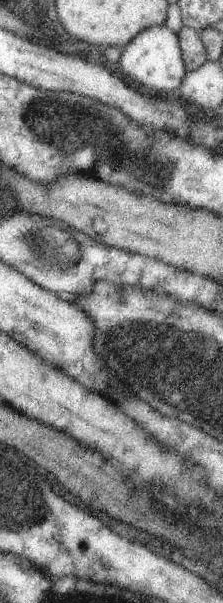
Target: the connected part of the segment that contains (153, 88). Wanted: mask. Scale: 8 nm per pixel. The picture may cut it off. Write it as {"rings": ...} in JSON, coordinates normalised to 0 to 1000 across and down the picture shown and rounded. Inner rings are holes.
{"rings":[[[735,40],[709,46],[637,50],[610,56],[556,80],[529,96],[529,113],[538,119],[628,146],[646,146],[664,156],[744,156],[762,149],[807,146],[825,123],[843,119],[816,90],[807,90],[807,73],[798,73],[798,56],[771,56]]]}

